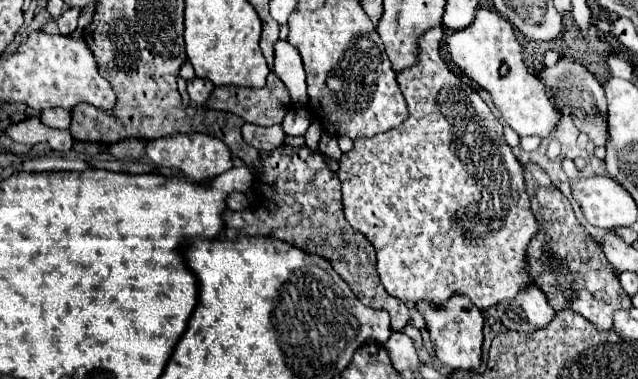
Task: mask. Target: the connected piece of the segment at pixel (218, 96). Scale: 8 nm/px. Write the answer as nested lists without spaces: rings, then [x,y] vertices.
[[[270,72],[263,88],[236,88],[236,86],[222,88],[222,90],[214,88],[208,98],[208,108],[232,112],[240,116],[242,120],[258,124],[258,126],[274,126],[274,124],[282,124],[286,110],[291,109],[291,98],[281,80]]]

